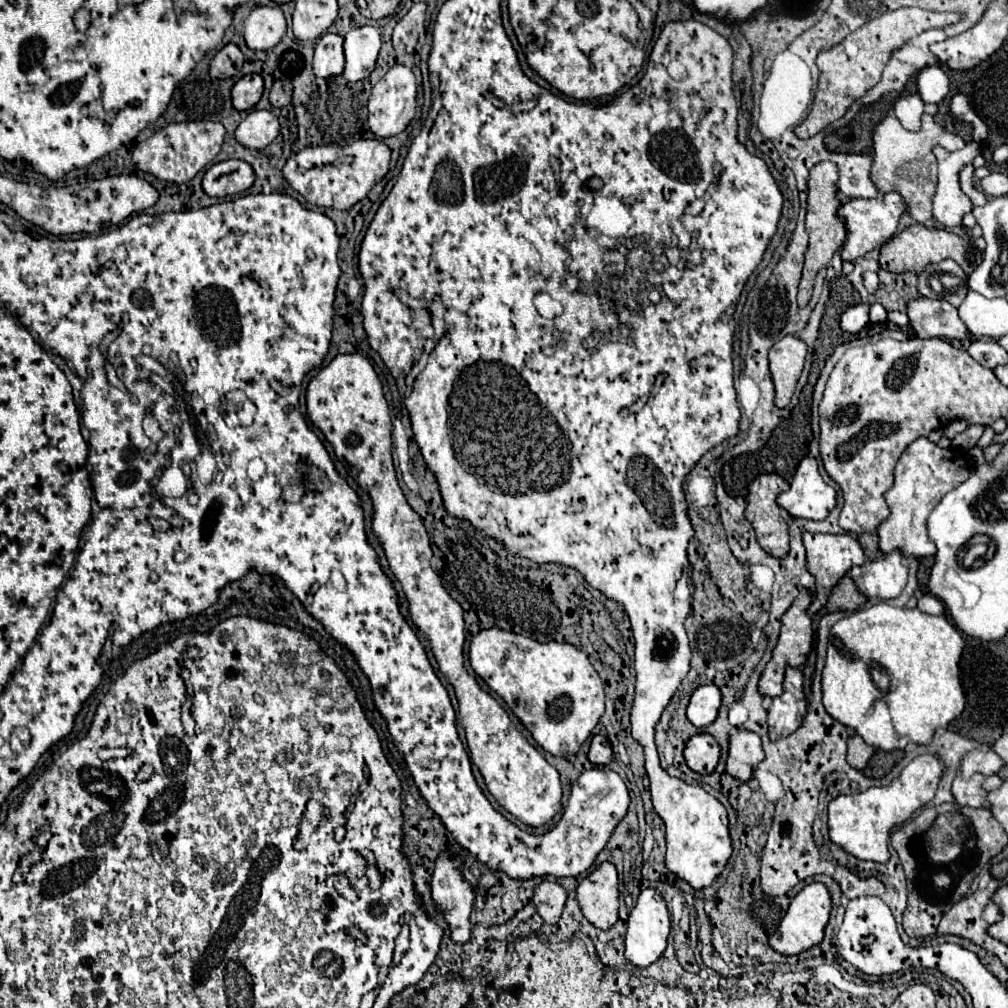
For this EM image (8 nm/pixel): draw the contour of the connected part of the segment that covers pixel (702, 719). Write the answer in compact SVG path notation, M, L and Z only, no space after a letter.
M712 683L708 685L700 685L692 697L690 697L690 703L688 703L688 709L686 709L686 715L688 715L688 721L702 729L706 725L710 725L716 715L718 715L718 709L720 709L720 689Z

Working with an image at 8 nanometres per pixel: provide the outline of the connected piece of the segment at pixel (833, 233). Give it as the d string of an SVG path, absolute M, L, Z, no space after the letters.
M822 161L816 163L810 171L808 177L808 207L806 207L806 233L808 233L808 249L804 255L804 269L802 269L802 279L798 285L798 307L806 307L812 295L812 283L816 273L826 267L832 259L832 255L842 247L844 239L846 239L846 231L844 225L840 223L840 219L836 219L836 211L840 207L840 201L836 197L836 179L838 179L838 171L836 165Z

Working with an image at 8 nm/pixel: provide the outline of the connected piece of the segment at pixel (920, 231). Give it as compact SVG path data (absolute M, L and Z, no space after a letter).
M910 225L906 227L904 231L896 233L888 243L882 245L880 249L880 267L886 269L886 271L892 271L892 273L902 273L902 271L912 271L912 273L920 273L924 271L924 267L928 263L940 263L944 259L954 259L966 273L972 273L980 259L982 259L982 251L966 241L964 237L956 235L956 233L950 233L946 229L930 229L930 227L924 227L924 225Z

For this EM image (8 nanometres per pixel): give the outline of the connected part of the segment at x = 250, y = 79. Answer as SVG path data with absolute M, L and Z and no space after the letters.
M244 75L232 87L232 105L238 111L252 109L264 91L264 81L260 75Z

